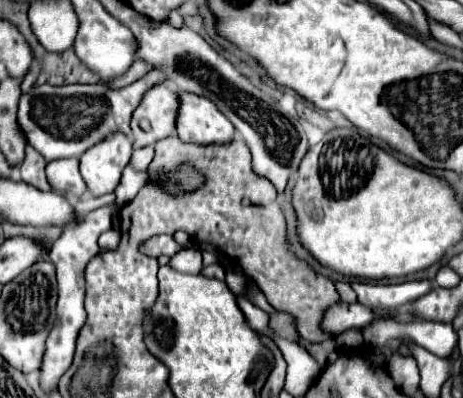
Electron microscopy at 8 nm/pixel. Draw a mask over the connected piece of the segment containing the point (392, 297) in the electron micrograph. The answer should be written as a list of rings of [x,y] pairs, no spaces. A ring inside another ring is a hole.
[[[411,280],[411,282],[403,282],[403,284],[393,284],[393,286],[385,286],[385,284],[363,284],[363,282],[355,282],[353,290],[357,294],[357,302],[361,302],[363,306],[375,310],[375,308],[397,308],[403,306],[405,302],[413,302],[425,294],[429,294],[431,290],[431,280]]]

